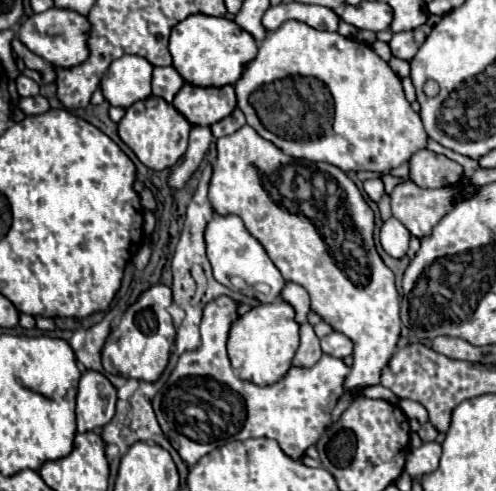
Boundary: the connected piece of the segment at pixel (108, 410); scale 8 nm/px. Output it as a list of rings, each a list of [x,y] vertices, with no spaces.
[[[101,372],[83,374],[77,392],[77,432],[105,426],[115,414],[115,402],[117,390]]]

